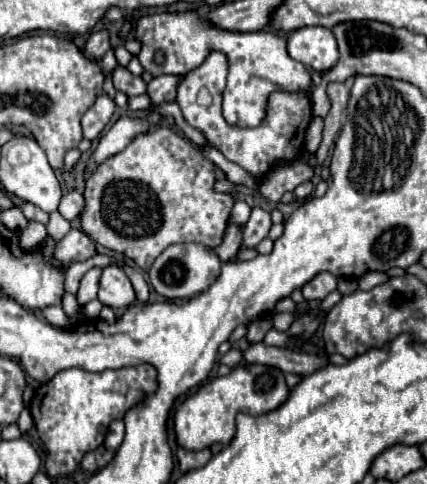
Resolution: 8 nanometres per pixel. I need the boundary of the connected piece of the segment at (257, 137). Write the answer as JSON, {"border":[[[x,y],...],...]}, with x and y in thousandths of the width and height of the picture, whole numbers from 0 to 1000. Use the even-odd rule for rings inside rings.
{"border":[[[496,105],[492,118],[459,138],[454,147],[431,155],[431,167],[417,180],[417,217],[426,225],[431,246],[478,271],[482,287],[496,304],[506,304],[529,329],[557,337],[576,353],[585,353],[595,366],[623,362],[651,333],[689,333],[703,324],[712,304],[712,275],[731,246],[731,217],[726,217],[726,192],[674,192],[674,188],[642,188],[628,200],[623,213],[623,242],[609,262],[543,262],[520,242],[520,192],[529,180],[529,155],[534,155],[534,122],[515,105]],[[482,184],[496,200],[492,217],[464,213],[464,188]]]}

